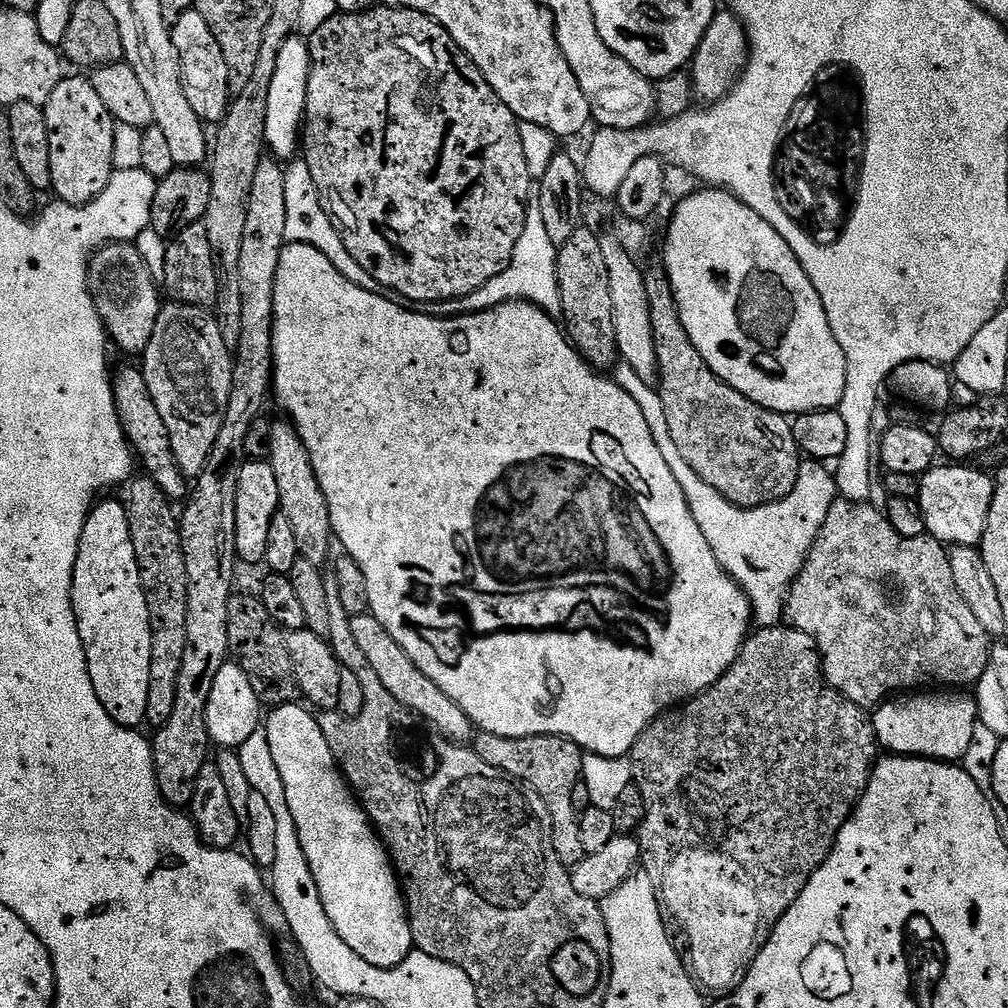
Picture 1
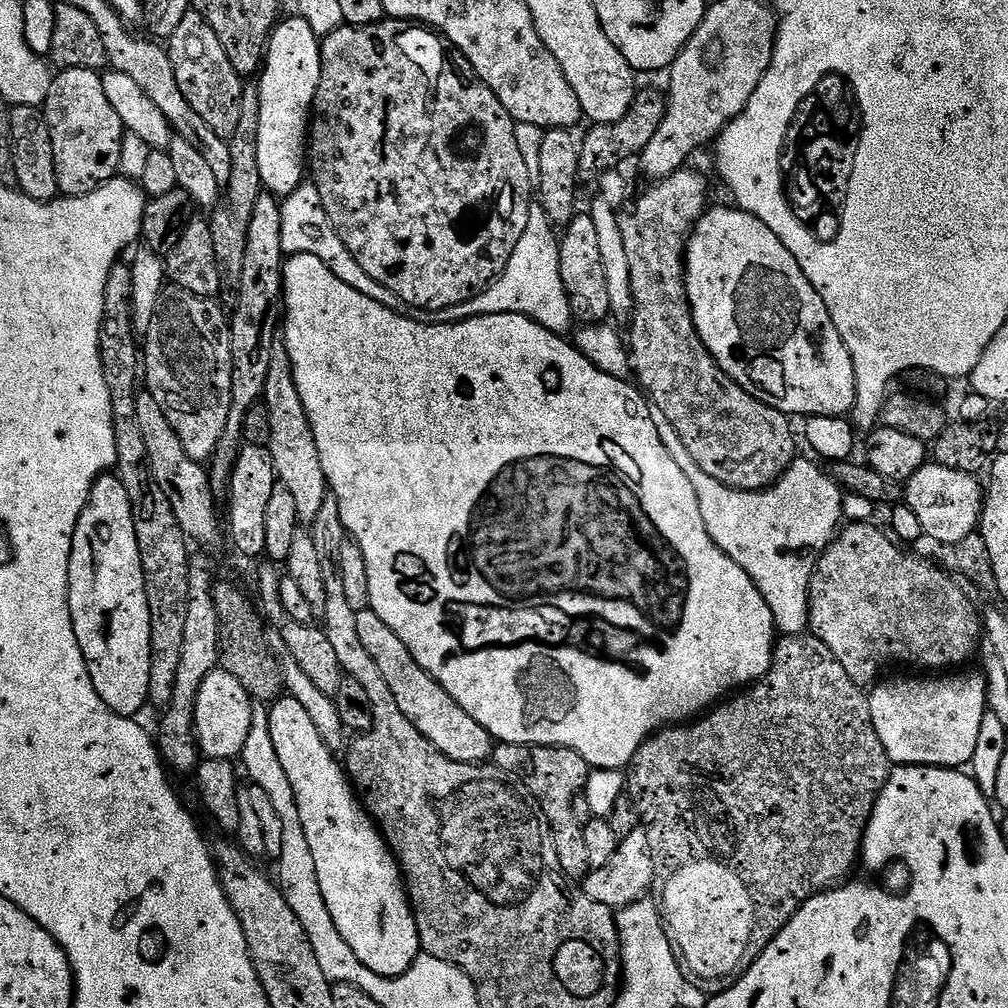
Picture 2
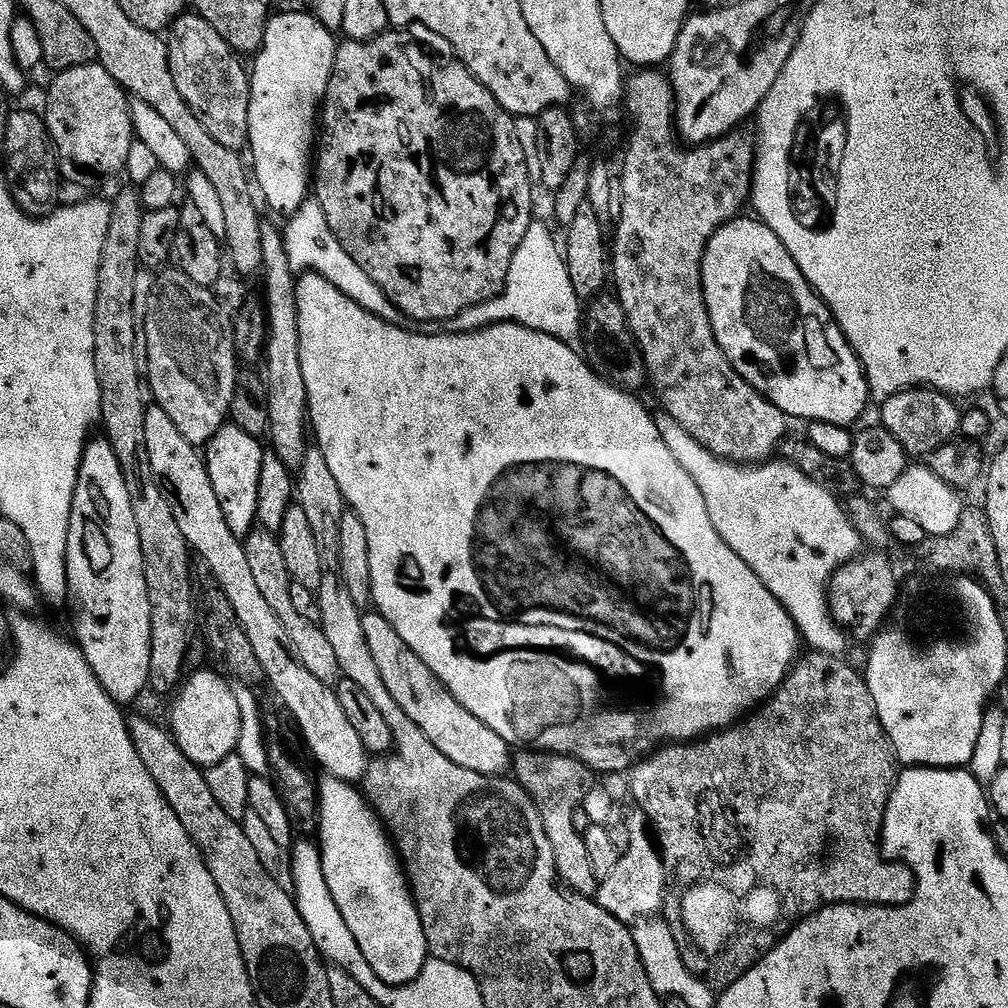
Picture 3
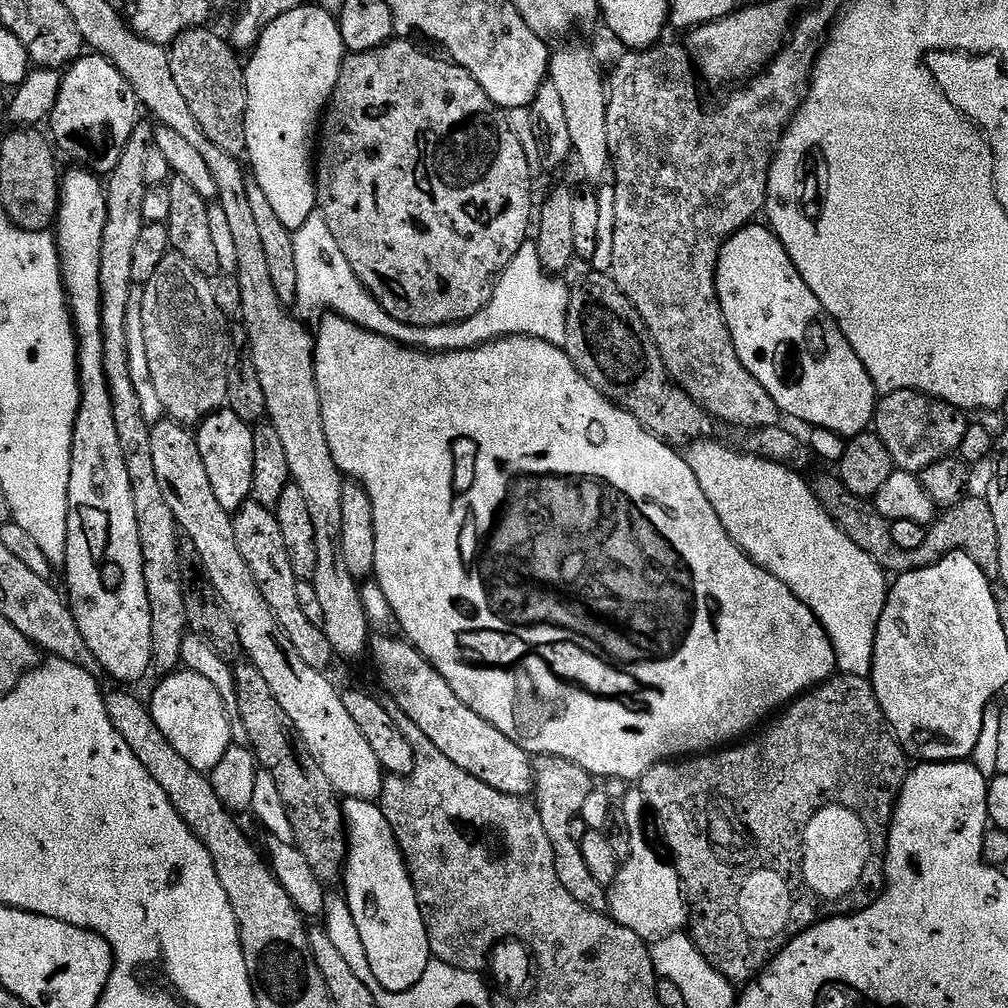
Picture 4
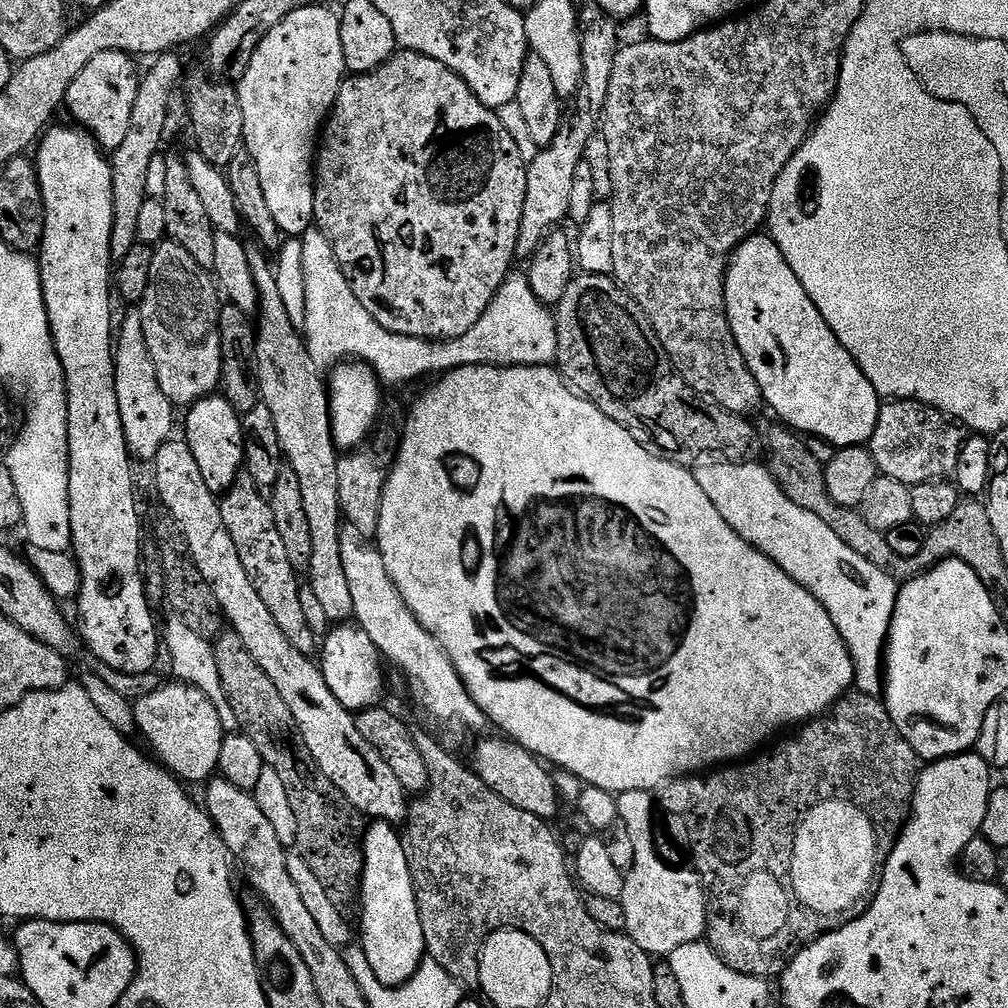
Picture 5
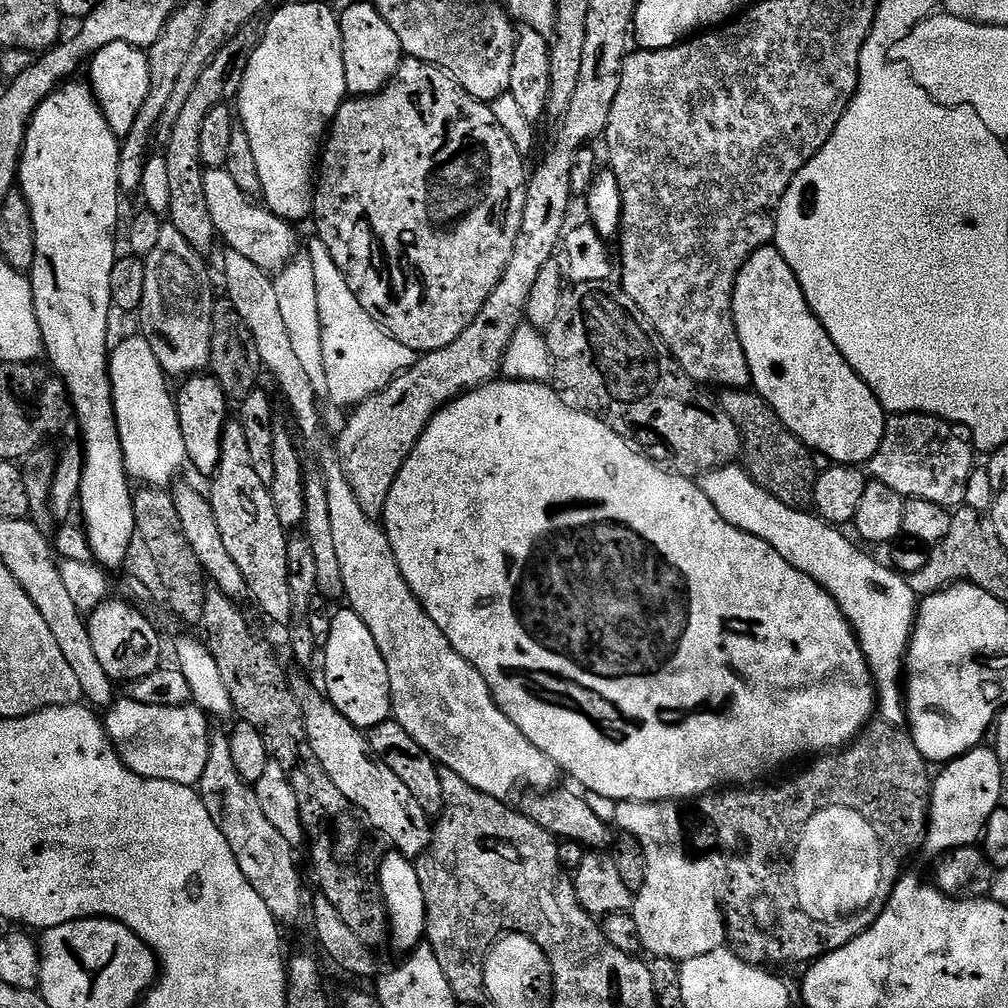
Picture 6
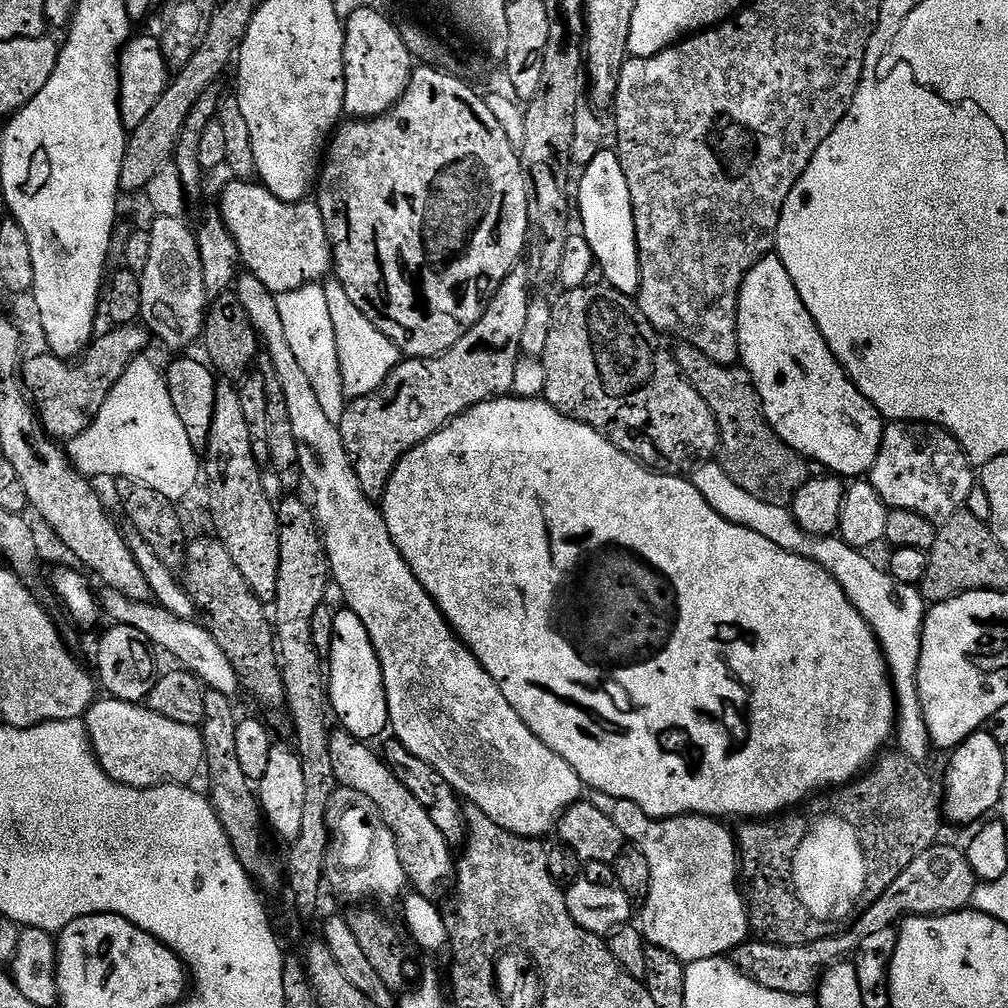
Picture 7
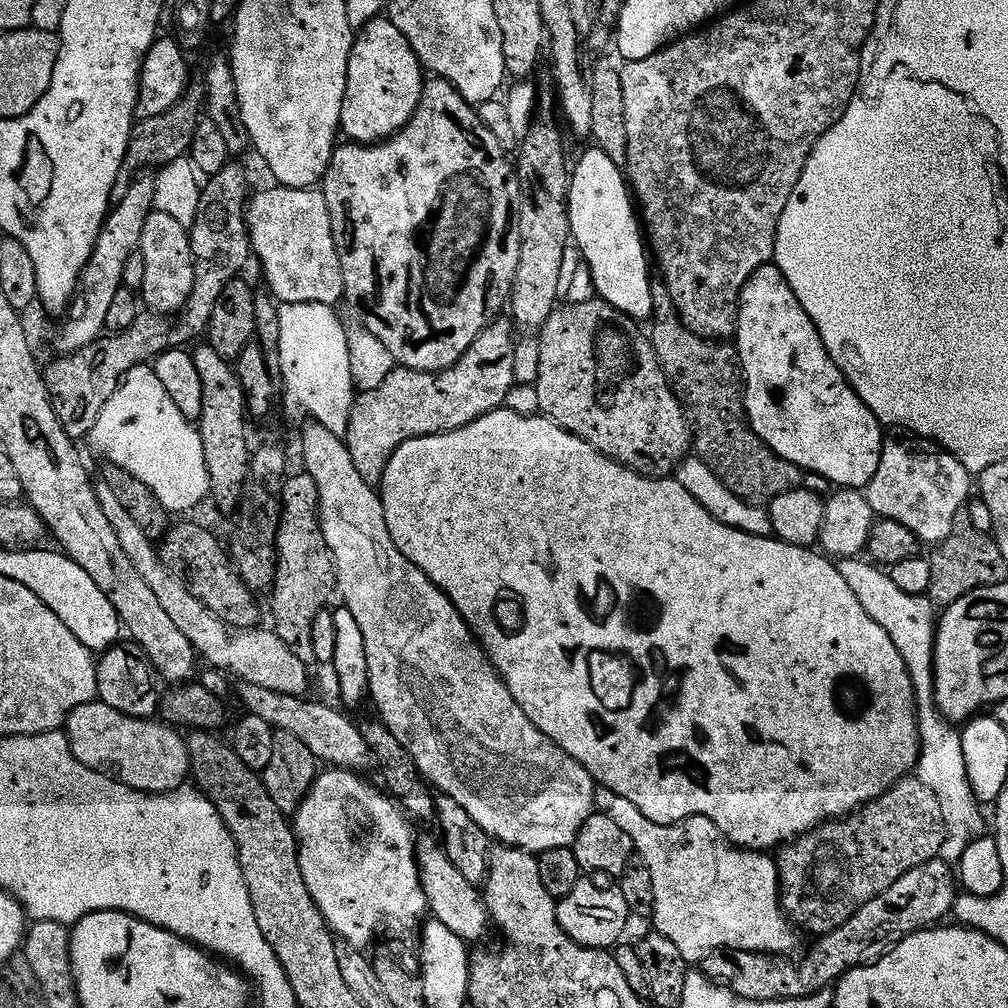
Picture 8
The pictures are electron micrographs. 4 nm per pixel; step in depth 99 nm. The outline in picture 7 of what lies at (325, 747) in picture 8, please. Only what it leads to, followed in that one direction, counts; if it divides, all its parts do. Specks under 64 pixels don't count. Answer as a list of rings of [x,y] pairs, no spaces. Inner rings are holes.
[[[113,588],[101,591],[98,597],[103,615],[107,619],[109,616],[109,621],[134,626],[134,630],[141,632],[149,645],[157,649],[160,647],[162,651],[169,652],[174,659],[180,660],[179,667],[195,674],[208,688],[233,698],[239,697],[239,692],[242,692],[241,678],[234,670],[230,658],[226,658],[222,646],[218,646],[218,642],[203,623],[178,618],[155,602],[131,600],[126,598],[126,594]]]

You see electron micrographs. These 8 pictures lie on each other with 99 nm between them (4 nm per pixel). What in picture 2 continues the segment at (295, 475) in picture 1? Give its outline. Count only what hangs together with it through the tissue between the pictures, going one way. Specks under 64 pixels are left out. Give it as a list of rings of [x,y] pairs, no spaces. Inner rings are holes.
[[[280,338],[274,342],[274,351],[270,353],[270,370],[262,403],[266,410],[270,410],[270,442],[267,449],[274,458],[277,481],[290,490],[301,525],[311,526],[318,510],[322,510],[322,502],[329,499],[330,493],[326,474],[322,474],[322,462],[318,458],[318,442],[314,442],[314,430],[310,430],[310,418],[306,418],[306,406],[302,406],[298,386],[294,386],[290,354]]]

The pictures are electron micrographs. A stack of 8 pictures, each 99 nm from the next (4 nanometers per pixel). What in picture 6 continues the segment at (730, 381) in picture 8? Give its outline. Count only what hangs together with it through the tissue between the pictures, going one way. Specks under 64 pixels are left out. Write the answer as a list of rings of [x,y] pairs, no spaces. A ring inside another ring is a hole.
[[[725,388],[719,395],[720,409],[736,427],[738,444],[742,449],[742,466],[752,480],[791,508],[802,510],[809,507],[812,504],[812,487],[818,475],[811,449],[780,421],[759,392],[748,388]]]

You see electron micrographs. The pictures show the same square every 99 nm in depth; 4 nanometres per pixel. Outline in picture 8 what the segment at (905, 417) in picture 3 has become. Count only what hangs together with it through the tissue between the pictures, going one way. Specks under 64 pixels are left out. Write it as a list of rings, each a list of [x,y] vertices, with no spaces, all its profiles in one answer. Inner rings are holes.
[[[911,434],[897,436],[900,436],[897,440],[885,439],[882,462],[878,462],[878,471],[874,478],[870,478],[868,487],[863,489],[864,496],[870,502],[873,517],[902,522],[906,530],[910,530],[918,537],[921,545],[939,546],[958,527],[958,521],[973,495],[973,473],[968,472],[966,466],[962,466],[962,462],[954,458],[954,454],[950,454],[945,448],[933,444],[930,440],[921,440],[919,436]]]

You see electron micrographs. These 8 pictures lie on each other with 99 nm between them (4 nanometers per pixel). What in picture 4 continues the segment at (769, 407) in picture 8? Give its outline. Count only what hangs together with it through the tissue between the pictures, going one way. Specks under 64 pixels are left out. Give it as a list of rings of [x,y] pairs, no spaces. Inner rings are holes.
[[[753,222],[735,232],[722,246],[716,267],[718,312],[725,318],[737,358],[770,394],[785,417],[793,416],[807,426],[819,424],[819,427],[834,431],[843,438],[858,436],[866,428],[866,366],[862,366],[858,354],[854,354],[850,342],[846,342],[832,315],[824,309],[822,302],[818,302],[814,290],[806,286],[802,274],[798,274],[790,254],[786,254],[775,232],[771,227],[759,228],[758,225]]]

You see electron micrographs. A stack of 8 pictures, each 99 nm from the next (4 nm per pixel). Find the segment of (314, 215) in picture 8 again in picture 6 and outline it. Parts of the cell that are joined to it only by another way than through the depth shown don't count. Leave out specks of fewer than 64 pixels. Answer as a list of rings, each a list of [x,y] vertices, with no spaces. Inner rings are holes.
[[[210,168],[205,171],[206,203],[210,209],[210,219],[214,221],[217,237],[228,243],[231,251],[243,254],[262,271],[275,274],[291,262],[297,255],[296,232],[291,223],[273,214],[263,203],[253,197],[242,194],[234,183],[234,178],[222,168]]]

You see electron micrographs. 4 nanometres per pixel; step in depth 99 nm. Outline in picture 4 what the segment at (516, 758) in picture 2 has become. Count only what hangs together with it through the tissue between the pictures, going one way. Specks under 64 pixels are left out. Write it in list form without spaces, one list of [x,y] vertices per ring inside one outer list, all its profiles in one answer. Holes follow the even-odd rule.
[[[536,756],[532,765],[532,787],[534,789],[534,803],[538,814],[542,818],[542,826],[546,830],[546,838],[550,838],[550,846],[554,850],[554,870],[558,870],[558,882],[586,910],[608,912],[608,888],[590,874],[586,867],[586,858],[582,858],[580,844],[570,838],[570,822],[574,822],[581,815],[586,798],[594,790],[594,777],[582,766],[570,762],[566,758],[557,756]]]

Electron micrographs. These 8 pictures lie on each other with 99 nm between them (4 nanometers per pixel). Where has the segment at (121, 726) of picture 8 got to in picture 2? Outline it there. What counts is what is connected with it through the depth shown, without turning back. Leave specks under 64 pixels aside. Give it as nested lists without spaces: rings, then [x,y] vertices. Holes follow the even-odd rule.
[[[217,666],[202,682],[196,699],[196,742],[207,759],[222,758],[235,761],[246,746],[246,734],[250,734],[254,701],[248,691],[226,669]]]

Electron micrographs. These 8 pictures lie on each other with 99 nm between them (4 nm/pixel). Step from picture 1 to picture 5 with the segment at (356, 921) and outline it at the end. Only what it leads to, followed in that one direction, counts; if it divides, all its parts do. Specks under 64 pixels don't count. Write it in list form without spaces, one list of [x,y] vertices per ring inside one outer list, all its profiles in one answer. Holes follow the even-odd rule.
[[[372,820],[367,825],[364,834],[364,879],[362,881],[362,908],[364,904],[364,913],[360,916],[360,928],[358,924],[358,936],[364,939],[362,944],[362,951],[366,954],[366,962],[370,962],[370,976],[372,980],[382,982],[382,986],[387,988],[398,988],[417,972],[422,961],[426,956],[426,949],[424,947],[424,935],[422,934],[422,918],[418,914],[418,902],[416,901],[416,891],[414,890],[414,882],[410,874],[410,866],[406,862],[406,850],[404,849],[404,841],[401,833],[397,831],[393,825],[388,824],[385,820]]]

